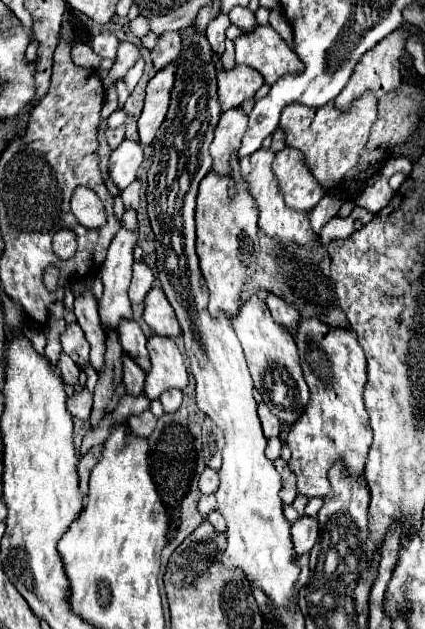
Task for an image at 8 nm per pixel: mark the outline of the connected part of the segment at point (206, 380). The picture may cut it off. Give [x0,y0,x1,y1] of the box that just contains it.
[148,35,300,609]

